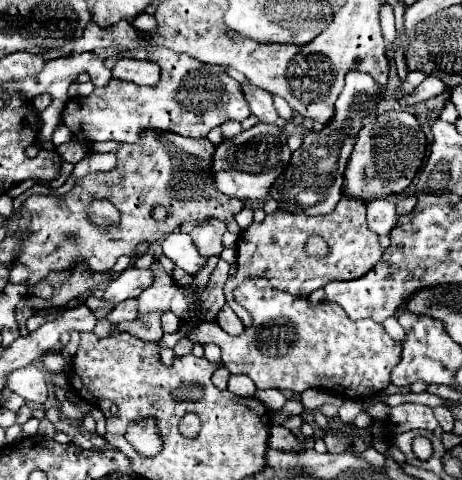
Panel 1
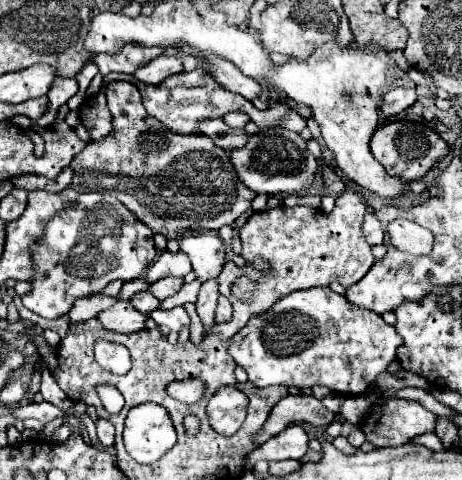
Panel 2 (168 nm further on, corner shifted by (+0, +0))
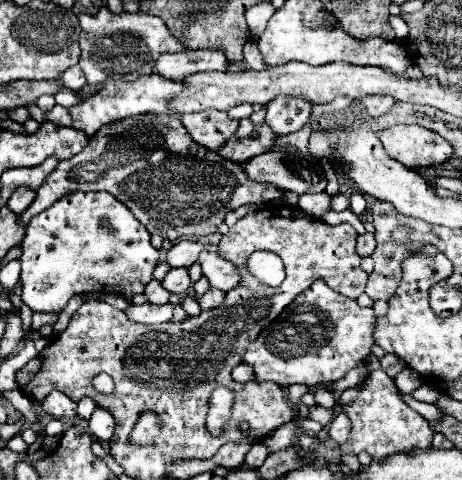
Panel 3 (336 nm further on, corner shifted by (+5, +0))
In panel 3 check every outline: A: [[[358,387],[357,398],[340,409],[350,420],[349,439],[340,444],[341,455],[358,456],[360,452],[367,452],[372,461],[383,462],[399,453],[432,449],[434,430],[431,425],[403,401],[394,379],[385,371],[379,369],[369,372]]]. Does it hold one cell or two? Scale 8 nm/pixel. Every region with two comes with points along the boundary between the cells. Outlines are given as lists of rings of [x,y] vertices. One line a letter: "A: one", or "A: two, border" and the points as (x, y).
A: one

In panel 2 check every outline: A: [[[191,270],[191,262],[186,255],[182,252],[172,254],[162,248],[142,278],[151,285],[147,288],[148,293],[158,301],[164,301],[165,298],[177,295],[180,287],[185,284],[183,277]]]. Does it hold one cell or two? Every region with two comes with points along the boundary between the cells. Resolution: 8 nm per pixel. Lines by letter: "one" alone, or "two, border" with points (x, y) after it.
A: two, border (182, 277), (168, 275), (161, 277), (151, 285)

